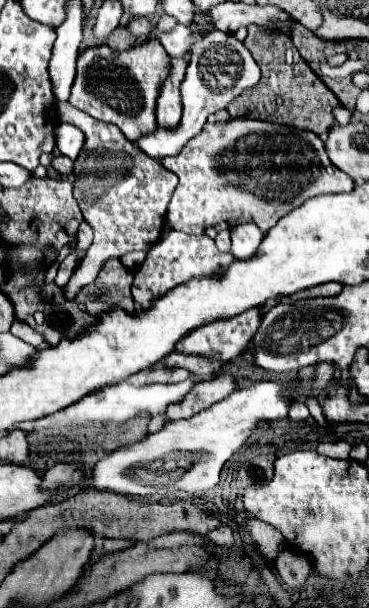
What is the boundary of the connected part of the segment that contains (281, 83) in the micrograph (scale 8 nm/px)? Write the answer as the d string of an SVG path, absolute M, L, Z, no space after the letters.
M251 24L249 34L245 38L245 46L261 68L261 80L257 86L245 90L227 106L229 116L233 118L247 116L255 120L267 120L283 126L311 130L317 136L327 134L335 122L331 108L337 106L339 100L321 82L321 78L317 78L317 74L307 66L307 62L299 56L291 38L287 34L271 34L265 28Z

